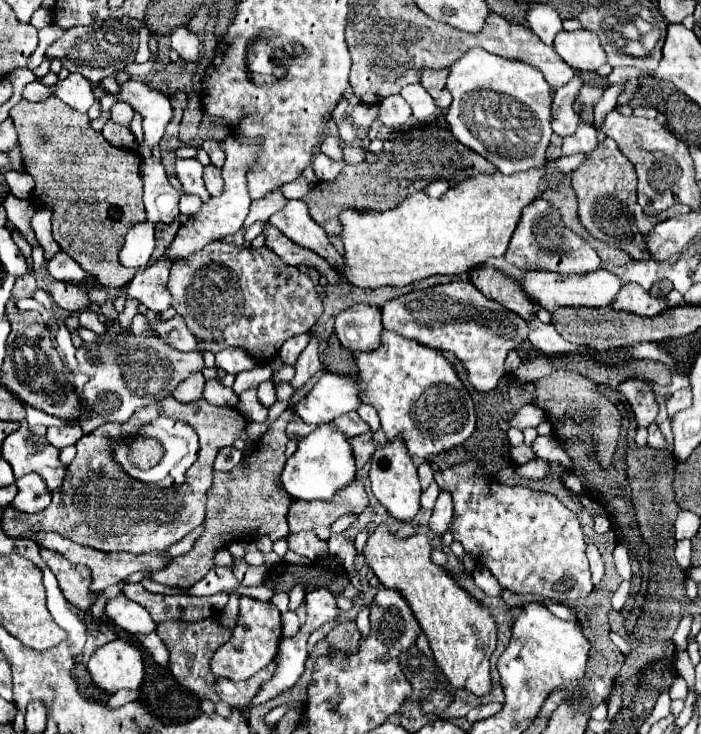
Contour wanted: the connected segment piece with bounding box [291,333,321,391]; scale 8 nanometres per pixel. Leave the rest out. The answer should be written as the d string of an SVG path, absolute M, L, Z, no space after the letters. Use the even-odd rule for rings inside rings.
M311 333L309 345L301 351L301 355L299 355L297 363L295 363L295 377L291 381L293 389L297 391L301 385L305 385L319 369L321 369L321 361L319 361L319 341Z

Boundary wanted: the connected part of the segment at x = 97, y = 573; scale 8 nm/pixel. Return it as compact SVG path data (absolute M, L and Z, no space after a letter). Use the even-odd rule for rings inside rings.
M33 533L29 535L33 537L41 547L45 549L51 549L51 551L57 551L61 555L65 555L69 561L73 563L81 563L81 565L87 565L89 571L91 571L91 591L93 593L103 593L109 585L117 585L119 581L127 579L129 575L137 573L137 571L143 571L143 569L151 569L151 571L159 571L163 567L169 565L171 557L167 555L167 551L149 551L145 555L133 555L133 553L105 553L105 551L93 551L91 547L81 547L79 543L73 543L71 539L65 539L57 533Z

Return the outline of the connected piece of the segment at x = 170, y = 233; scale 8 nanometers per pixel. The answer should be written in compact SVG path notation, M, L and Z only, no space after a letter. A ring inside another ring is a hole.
M175 219L175 223L173 225L165 225L165 223L157 223L155 225L155 251L153 251L153 255L151 255L151 261L149 261L149 265L153 265L163 253L165 253L165 249L169 247L169 243L173 241L173 237L175 237L175 233L177 233L177 229L179 229L179 219Z

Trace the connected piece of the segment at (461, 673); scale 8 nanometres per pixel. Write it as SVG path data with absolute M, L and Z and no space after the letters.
M383 525L375 529L365 545L367 565L383 587L399 591L407 601L415 619L419 619L419 627L449 685L455 689L467 689L479 697L487 695L491 691L489 657L495 651L497 641L495 621L489 615L489 609L469 597L443 567L433 565L429 555L431 541L425 535L395 539Z

